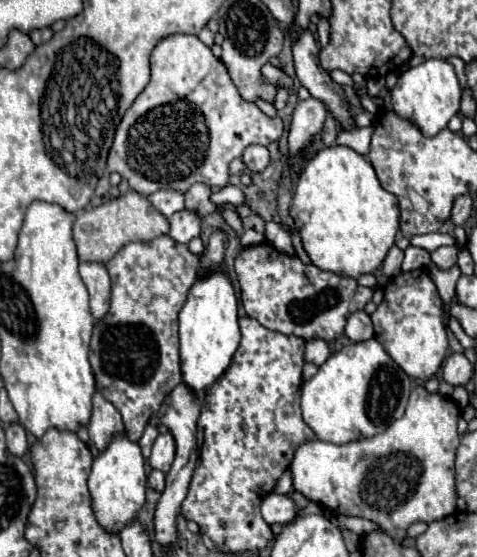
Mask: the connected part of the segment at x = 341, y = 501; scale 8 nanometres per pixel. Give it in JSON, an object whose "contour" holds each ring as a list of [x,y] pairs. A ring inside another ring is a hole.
{"contour":[[[419,385],[411,391],[405,415],[395,423],[391,423],[379,435],[365,437],[345,445],[333,445],[319,439],[301,443],[295,449],[293,461],[289,465],[293,487],[309,501],[319,503],[331,513],[353,515],[353,517],[375,521],[395,541],[403,541],[405,531],[411,523],[417,523],[417,521],[431,523],[455,511],[457,493],[455,493],[453,465],[455,465],[455,453],[459,445],[459,433],[457,433],[459,415],[461,415],[461,407],[457,405],[457,401],[449,397],[441,397],[437,393],[429,393],[423,385]]]}

